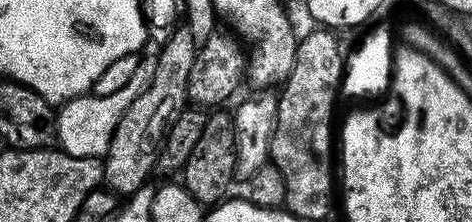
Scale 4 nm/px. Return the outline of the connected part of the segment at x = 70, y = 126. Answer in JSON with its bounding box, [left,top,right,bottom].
[55,56,156,158]

